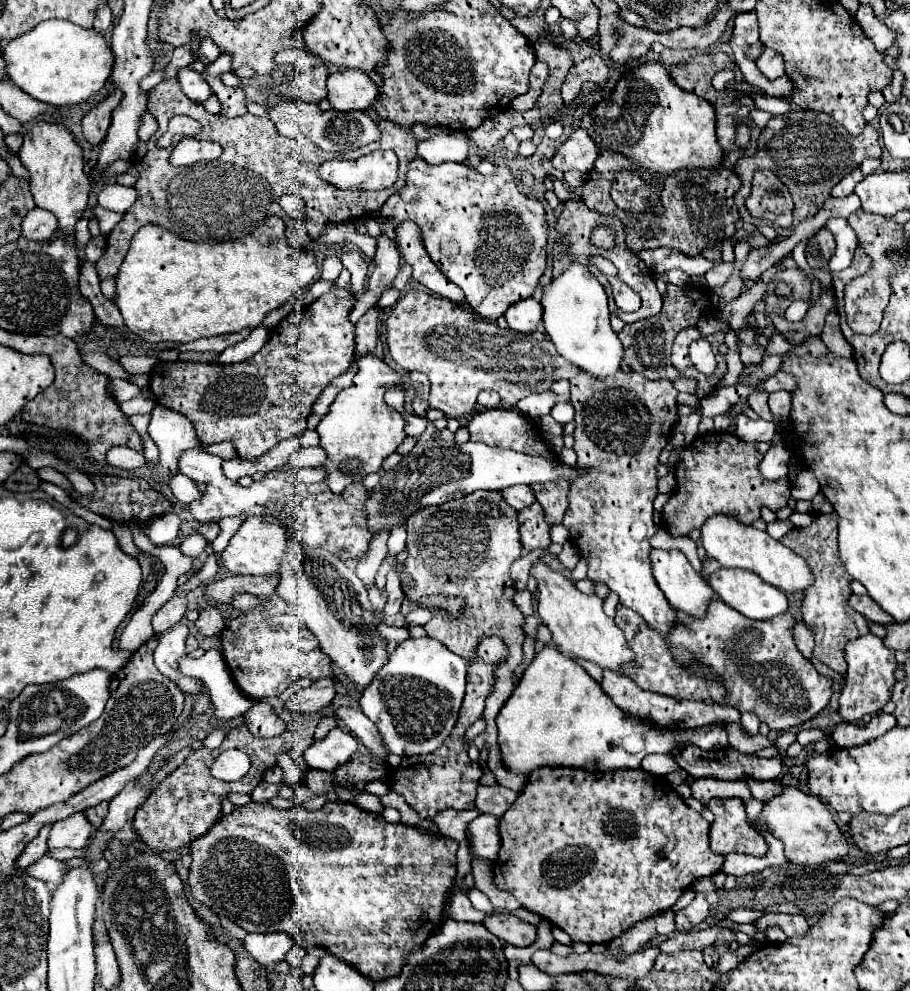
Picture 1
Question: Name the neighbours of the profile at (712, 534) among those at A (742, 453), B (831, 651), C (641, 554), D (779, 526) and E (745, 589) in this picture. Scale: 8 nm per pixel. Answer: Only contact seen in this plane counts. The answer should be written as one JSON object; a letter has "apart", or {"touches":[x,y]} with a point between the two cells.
{"A":{"touches":[728,513]},"B":{"touches":[805,562]},"C":"apart","D":{"touches":[771,535]},"E":{"touches":[759,576]}}

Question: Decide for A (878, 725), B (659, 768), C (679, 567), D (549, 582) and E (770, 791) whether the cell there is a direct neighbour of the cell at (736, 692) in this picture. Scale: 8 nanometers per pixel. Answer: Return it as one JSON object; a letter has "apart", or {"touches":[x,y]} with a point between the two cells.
{"A":"apart","B":"apart","C":{"touches":[695,615]},"D":{"touches":[626,643]},"E":"apart"}

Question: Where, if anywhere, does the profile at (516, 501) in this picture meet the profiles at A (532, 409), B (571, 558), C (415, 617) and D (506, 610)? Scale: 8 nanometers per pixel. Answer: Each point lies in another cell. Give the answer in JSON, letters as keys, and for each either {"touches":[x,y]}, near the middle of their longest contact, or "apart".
{"A":"apart","B":"apart","C":"apart","D":{"touches":[505,501]}}

